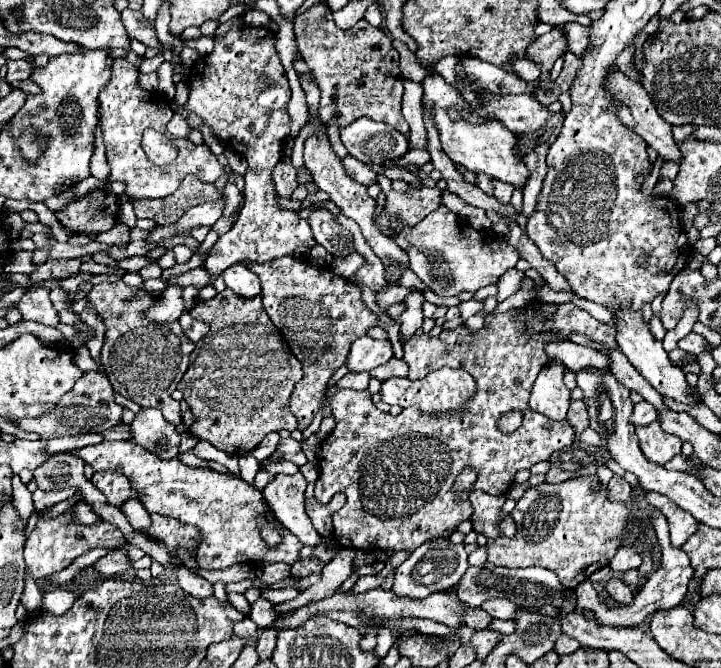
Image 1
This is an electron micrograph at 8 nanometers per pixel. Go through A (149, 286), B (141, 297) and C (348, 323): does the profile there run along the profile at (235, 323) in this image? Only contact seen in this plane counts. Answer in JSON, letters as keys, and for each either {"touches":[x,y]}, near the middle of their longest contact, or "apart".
{"A":"apart","B":{"touches":[187,367]},"C":{"touches":[291,352]}}

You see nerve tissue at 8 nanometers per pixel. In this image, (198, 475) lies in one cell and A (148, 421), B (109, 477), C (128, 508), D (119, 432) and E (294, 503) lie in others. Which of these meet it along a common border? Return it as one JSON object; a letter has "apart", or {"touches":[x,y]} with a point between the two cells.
{"A":{"touches":[151,451]},"B":{"touches":[124,475]},"C":{"touches":[143,505]},"D":{"touches":[117,440]},"E":{"touches":[291,532]}}

